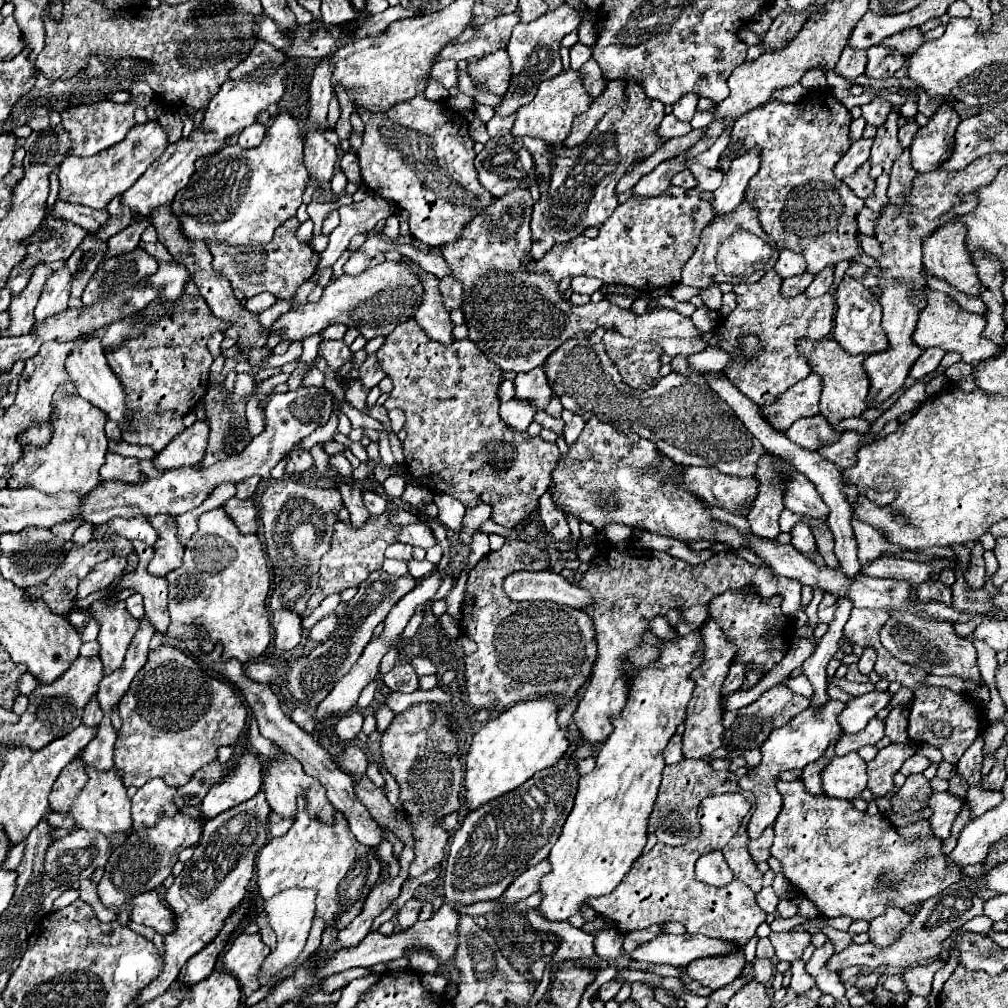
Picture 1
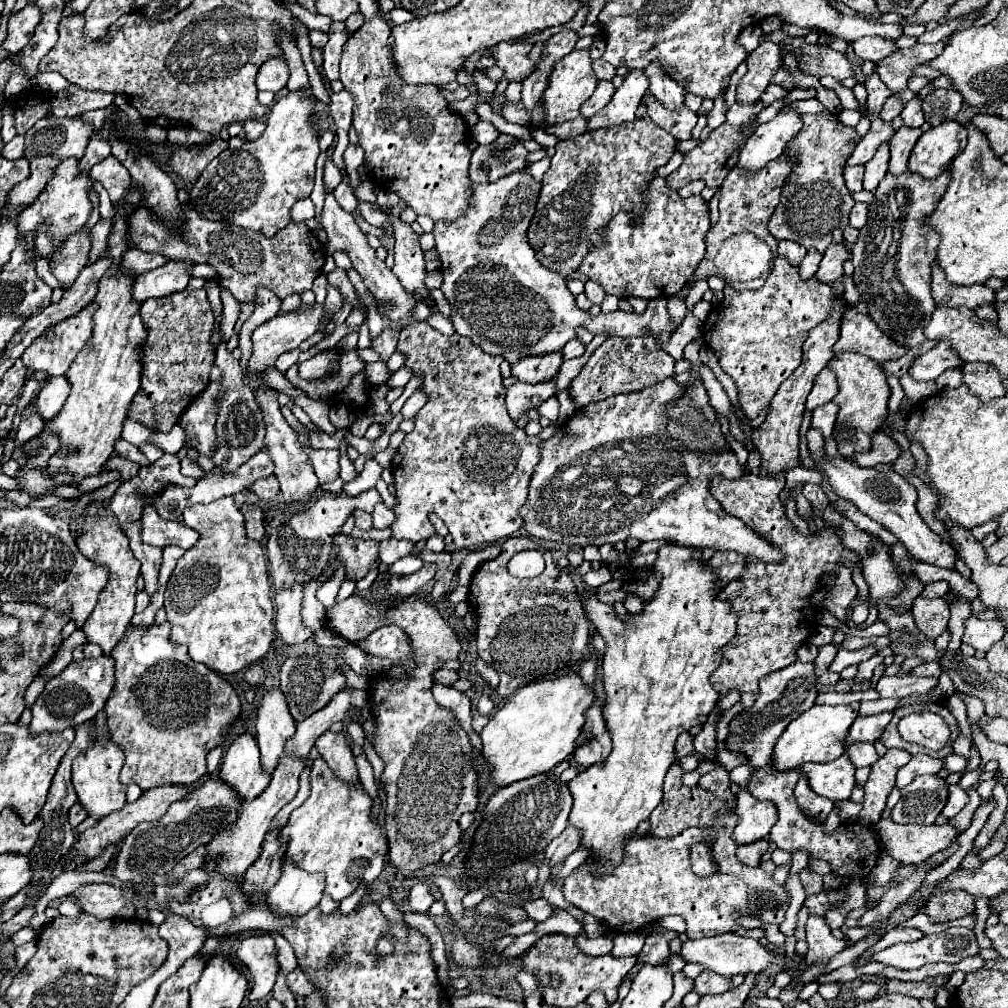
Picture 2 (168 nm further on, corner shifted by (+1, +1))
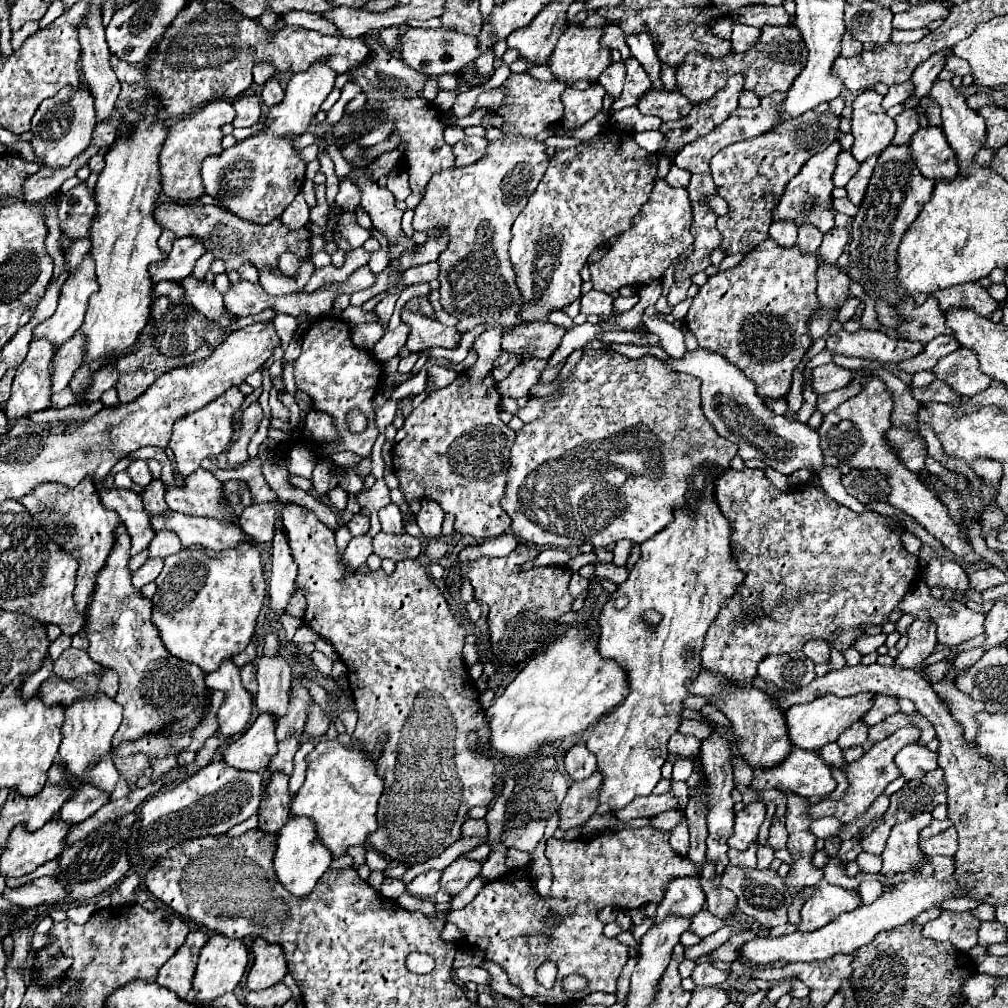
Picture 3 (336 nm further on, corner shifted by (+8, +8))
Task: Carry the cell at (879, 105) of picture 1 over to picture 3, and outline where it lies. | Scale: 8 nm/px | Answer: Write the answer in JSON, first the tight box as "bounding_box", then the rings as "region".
{"bounding_box":[883,80,915,110],"region":[[[907,80],[907,82],[903,82],[903,84],[889,86],[887,96],[883,98],[883,108],[885,108],[885,110],[889,110],[891,106],[901,104],[903,100],[907,100],[907,98],[913,94],[913,90],[915,90],[915,86],[913,86],[913,82],[911,82],[911,80]]]}

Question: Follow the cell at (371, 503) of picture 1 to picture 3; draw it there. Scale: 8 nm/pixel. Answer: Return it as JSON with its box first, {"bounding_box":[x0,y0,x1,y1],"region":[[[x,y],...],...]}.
{"bounding_box":[379,504,405,534],"region":[[[389,504],[387,508],[381,508],[379,510],[379,520],[381,520],[383,532],[387,532],[387,534],[405,534],[401,512],[395,504]]]}

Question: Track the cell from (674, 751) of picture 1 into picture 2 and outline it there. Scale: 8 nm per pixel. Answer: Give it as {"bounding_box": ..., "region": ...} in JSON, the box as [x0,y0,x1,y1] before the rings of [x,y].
{"bounding_box":[676,733,694,759],"region":[[[682,733],[676,739],[676,759],[686,757],[686,755],[694,755],[694,743],[692,743],[692,735],[690,733]]]}

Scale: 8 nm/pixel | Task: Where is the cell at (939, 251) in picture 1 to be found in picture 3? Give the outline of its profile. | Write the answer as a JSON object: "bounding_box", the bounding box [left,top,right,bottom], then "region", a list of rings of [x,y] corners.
{"bounding_box":[933,282,999,318],"region":[[[977,282],[971,286],[951,286],[947,290],[939,290],[933,294],[937,298],[939,308],[945,312],[949,308],[971,308],[983,318],[989,318],[997,308],[999,302],[995,302],[985,288],[981,288]]]}

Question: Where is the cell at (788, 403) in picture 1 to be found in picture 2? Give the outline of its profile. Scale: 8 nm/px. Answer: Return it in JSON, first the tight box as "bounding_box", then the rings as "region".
{"bounding_box":[804,369,838,411],"region":[[[822,369],[814,379],[814,387],[812,387],[812,393],[806,399],[804,411],[812,411],[812,409],[832,401],[832,397],[838,393],[836,385],[838,383],[834,381],[834,373],[830,369]]]}

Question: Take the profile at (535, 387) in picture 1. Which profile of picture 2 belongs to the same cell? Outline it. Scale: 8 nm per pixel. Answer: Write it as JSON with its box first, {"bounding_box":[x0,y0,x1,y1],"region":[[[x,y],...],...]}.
{"bounding_box":[512,353,562,383],"region":[[[562,353],[558,355],[536,355],[534,359],[522,359],[522,363],[512,365],[512,377],[516,377],[522,383],[544,383],[552,381],[558,375],[558,369],[562,365]]]}

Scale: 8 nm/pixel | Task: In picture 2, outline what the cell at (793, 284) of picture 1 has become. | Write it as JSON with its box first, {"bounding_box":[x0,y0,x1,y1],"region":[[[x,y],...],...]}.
{"bounding_box":[798,251,822,281],"region":[[[808,251],[808,255],[804,257],[804,261],[802,261],[800,267],[798,267],[798,273],[800,273],[800,277],[802,277],[804,281],[808,281],[808,279],[814,277],[814,273],[818,271],[820,259],[822,259],[822,255],[818,255],[816,251]]]}

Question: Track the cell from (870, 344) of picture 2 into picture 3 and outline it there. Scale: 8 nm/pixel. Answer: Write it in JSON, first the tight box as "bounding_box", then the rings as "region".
{"bounding_box":[827,330,923,364],"region":[[[841,330],[827,340],[827,350],[831,354],[875,360],[879,364],[899,364],[923,352],[923,344],[911,340],[893,340],[877,330],[859,330],[855,334]]]}

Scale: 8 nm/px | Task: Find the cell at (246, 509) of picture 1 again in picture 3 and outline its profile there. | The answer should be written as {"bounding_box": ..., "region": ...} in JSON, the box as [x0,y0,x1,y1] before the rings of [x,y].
{"bounding_box":[239,502,277,542],"region":[[[271,502],[253,504],[243,510],[239,516],[239,526],[245,534],[253,536],[255,542],[271,542],[275,530],[275,516],[277,510]]]}

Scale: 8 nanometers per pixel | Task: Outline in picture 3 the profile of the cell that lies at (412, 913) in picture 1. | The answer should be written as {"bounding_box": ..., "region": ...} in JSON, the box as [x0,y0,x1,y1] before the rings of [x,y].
{"bounding_box":[407,870,441,898],"region":[[[427,870],[419,876],[415,876],[409,884],[407,890],[419,898],[433,898],[439,892],[439,878],[441,878],[441,870]]]}

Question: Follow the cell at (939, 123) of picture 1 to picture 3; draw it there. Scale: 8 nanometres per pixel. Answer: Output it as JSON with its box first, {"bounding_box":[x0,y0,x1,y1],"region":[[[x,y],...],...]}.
{"bounding_box":[909,128,959,180],"region":[[[921,128],[911,138],[909,150],[921,174],[931,180],[953,180],[959,172],[955,150],[949,146],[941,128]]]}

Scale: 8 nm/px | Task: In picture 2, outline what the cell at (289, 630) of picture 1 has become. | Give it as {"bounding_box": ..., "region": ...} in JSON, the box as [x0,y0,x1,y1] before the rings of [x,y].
{"bounding_box":[276,585,312,645],"region":[[[300,585],[276,593],[276,631],[286,645],[304,643],[312,635],[312,631],[300,621],[302,595]]]}

